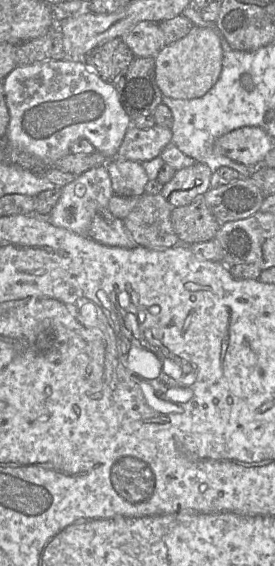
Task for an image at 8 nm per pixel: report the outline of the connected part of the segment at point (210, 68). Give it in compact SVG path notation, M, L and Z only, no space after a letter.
M194 26L182 39L166 45L156 56L155 77L162 95L173 99L195 99L205 95L222 70L221 38L215 28Z

